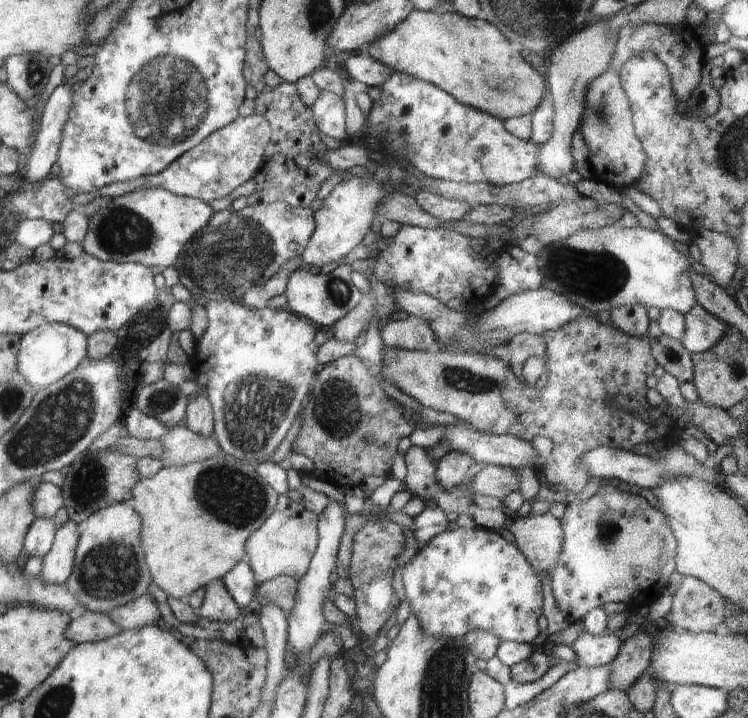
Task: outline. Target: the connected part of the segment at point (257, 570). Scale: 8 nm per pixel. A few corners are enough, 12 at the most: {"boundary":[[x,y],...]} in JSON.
{"boundary":[[279,496],[248,536],[257,585],[307,574],[318,515]]}

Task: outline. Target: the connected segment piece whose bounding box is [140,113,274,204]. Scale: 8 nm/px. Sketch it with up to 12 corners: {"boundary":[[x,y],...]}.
{"boundary":[[237,117],[140,188],[210,204],[257,176],[273,136]]}

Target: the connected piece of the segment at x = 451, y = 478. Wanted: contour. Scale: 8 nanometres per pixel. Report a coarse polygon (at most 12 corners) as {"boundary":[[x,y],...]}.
{"boundary":[[450,451],[439,460],[435,476],[444,489],[465,485],[475,461]]}

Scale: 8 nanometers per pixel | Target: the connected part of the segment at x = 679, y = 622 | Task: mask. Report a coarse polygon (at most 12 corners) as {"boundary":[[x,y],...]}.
{"boundary":[[685,576],[666,625],[694,633],[723,630],[724,598]]}

